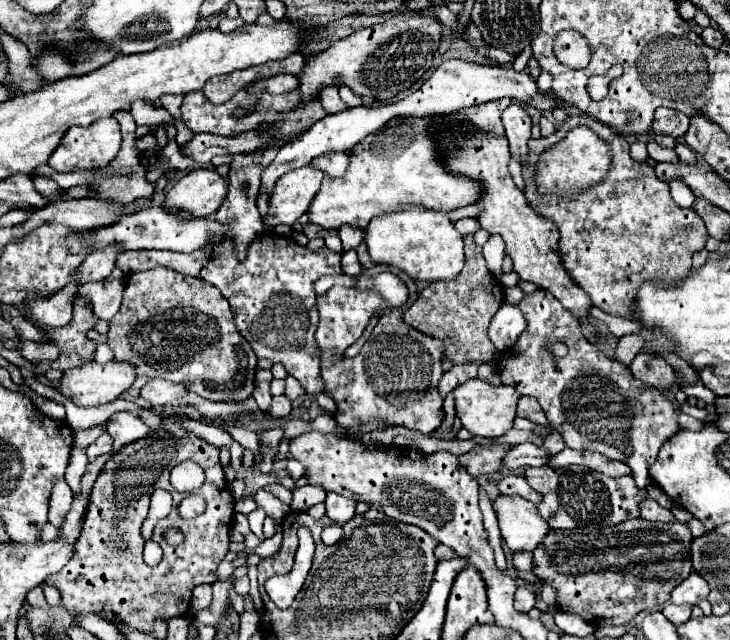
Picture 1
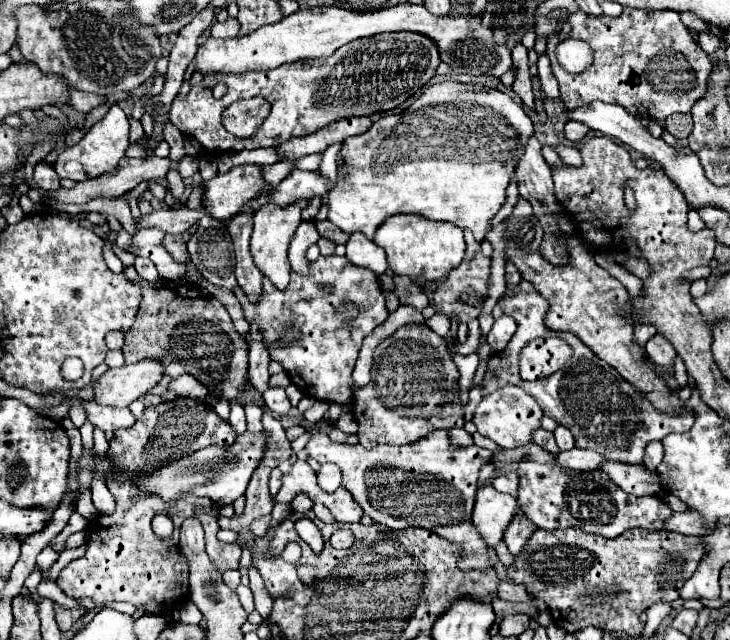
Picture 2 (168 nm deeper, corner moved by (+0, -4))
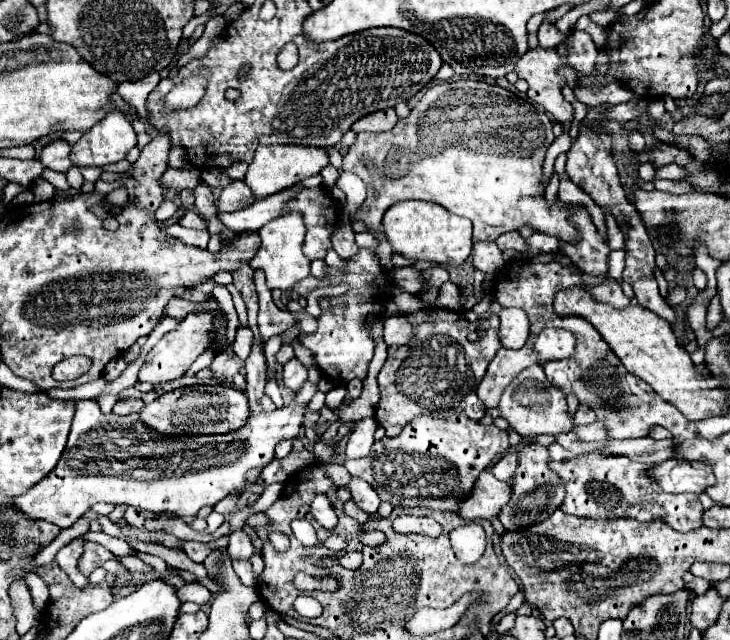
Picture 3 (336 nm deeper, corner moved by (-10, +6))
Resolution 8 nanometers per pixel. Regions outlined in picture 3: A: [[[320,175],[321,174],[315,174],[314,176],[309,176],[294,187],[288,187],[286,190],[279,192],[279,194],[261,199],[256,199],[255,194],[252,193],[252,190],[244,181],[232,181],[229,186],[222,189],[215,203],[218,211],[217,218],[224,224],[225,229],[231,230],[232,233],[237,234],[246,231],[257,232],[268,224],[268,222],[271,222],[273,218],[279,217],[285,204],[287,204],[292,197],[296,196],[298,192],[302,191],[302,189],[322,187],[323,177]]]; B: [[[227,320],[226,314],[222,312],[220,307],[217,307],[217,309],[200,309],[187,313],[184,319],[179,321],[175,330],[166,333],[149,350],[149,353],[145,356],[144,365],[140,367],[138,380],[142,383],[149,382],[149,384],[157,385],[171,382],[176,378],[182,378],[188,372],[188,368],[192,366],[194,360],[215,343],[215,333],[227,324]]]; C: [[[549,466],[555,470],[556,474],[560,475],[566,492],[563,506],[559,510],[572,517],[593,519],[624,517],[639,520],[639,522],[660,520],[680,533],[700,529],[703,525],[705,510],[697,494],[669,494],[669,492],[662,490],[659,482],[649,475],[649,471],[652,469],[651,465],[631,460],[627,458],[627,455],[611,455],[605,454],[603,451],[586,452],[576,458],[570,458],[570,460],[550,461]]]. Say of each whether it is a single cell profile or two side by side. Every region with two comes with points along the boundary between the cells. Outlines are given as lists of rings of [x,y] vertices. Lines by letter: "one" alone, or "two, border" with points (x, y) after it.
A: two, border (256, 201), (242, 209), (234, 211), (220, 210), (218, 212)
B: one
C: one

